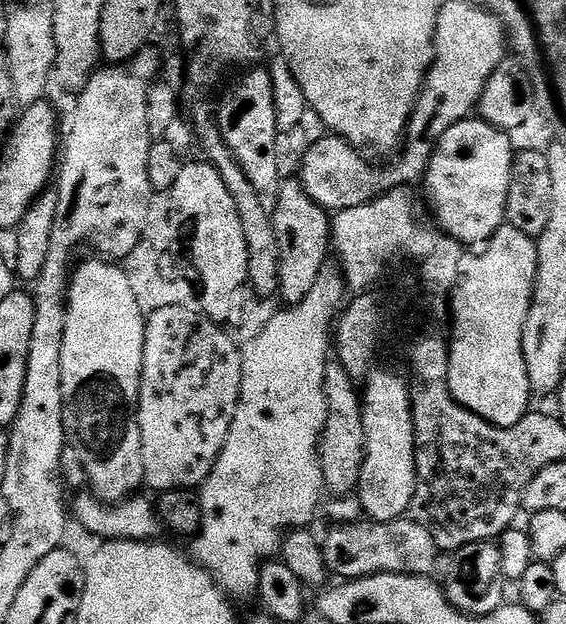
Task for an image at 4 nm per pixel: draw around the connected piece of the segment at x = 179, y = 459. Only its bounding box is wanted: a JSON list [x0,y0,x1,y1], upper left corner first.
[136,306,242,493]

